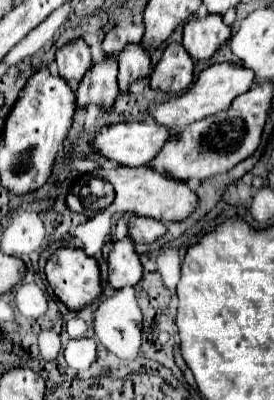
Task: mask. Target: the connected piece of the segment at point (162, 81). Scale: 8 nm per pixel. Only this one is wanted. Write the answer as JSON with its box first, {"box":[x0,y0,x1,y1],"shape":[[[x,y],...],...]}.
{"box":[150,45,194,93],"shape":[[[168,45],[150,75],[150,87],[164,93],[182,93],[194,83],[194,61],[182,45]]]}

